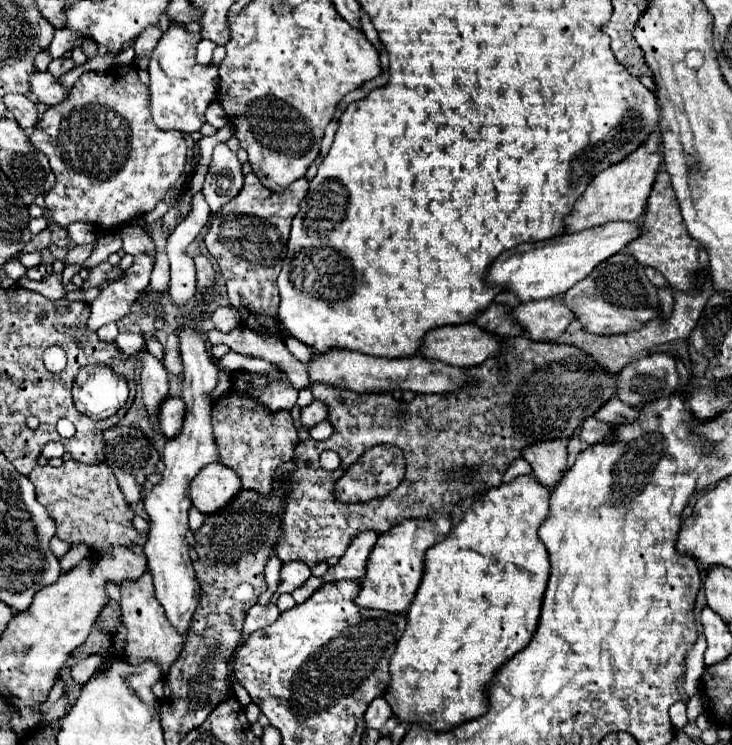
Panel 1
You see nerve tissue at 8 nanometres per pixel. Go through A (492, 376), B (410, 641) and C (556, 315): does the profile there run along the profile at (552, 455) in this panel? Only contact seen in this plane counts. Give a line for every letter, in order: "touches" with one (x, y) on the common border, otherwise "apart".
A: touches (541, 441)
B: touches (539, 483)
C: apart

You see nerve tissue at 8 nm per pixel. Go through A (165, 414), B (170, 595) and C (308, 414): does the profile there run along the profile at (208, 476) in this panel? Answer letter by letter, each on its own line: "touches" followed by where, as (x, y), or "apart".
A: apart
B: touches (193, 479)
C: apart

